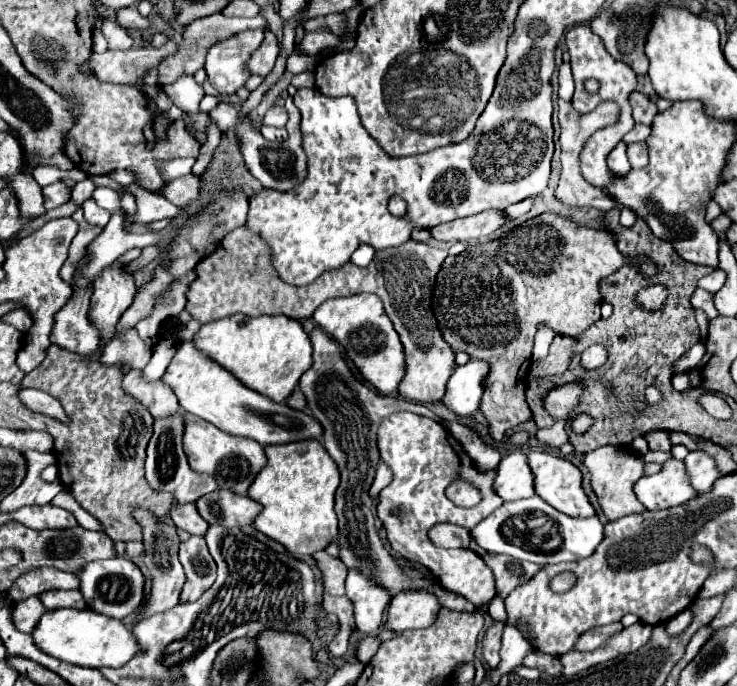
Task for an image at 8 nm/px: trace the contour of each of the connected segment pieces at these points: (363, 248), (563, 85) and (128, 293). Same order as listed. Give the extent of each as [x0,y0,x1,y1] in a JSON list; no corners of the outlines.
[[352,245,374,267],[558,63,574,101],[88,265,136,345]]

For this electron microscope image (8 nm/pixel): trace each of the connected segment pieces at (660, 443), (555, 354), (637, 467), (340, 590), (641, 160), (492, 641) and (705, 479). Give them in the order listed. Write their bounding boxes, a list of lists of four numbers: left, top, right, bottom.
[[644,431,670,451],[528,335,572,379],[584,445,644,521],[314,551,348,595],[628,143,648,169],[482,621,504,669],[684,451,720,493]]

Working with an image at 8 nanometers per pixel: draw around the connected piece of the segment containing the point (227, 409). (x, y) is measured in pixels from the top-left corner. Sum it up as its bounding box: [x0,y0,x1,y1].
[162,341,322,445]

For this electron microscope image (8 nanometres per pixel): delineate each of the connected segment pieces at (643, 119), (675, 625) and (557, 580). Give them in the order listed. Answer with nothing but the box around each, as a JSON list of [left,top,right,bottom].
[[628,93,656,125],[666,609,692,635],[550,573,574,593]]

